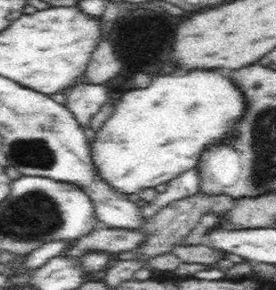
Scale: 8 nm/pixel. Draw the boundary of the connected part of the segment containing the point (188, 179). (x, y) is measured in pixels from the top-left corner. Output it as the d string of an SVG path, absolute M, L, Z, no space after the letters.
M194 168L193 170L184 172L184 174L166 184L165 192L159 192L152 202L140 208L140 217L148 220L168 203L198 193L200 181L200 169Z

